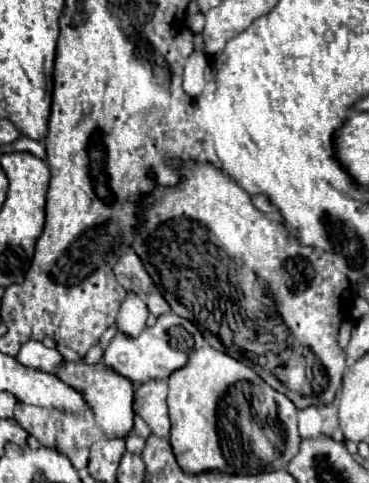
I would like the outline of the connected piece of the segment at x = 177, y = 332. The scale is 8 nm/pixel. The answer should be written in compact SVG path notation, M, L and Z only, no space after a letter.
M169 311L165 315L159 315L153 327L145 327L137 339L117 333L107 345L105 365L117 371L119 375L127 377L135 385L145 383L149 379L167 379L173 371L187 365L189 355L197 349L197 341L201 343L201 339L203 335L195 325L191 325L187 319Z

